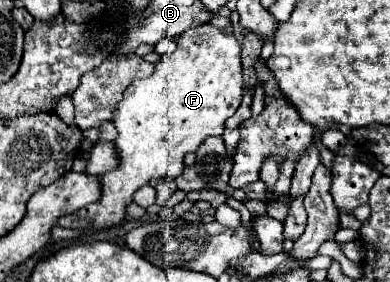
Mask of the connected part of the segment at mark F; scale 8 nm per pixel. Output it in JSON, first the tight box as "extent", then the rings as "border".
{"extent":[75,25,243,229],"border":[[[201,25],[185,31],[179,37],[177,49],[169,55],[163,55],[157,63],[157,69],[147,79],[133,81],[125,91],[121,101],[115,107],[115,129],[117,139],[117,169],[97,175],[101,181],[101,199],[93,205],[79,209],[75,215],[87,221],[95,229],[109,229],[125,221],[127,205],[133,201],[133,193],[147,185],[151,179],[161,177],[179,177],[185,169],[185,155],[193,153],[209,135],[221,135],[225,121],[239,109],[243,95],[243,75],[241,75],[241,49],[233,35],[223,35],[221,29],[211,25]]]}

